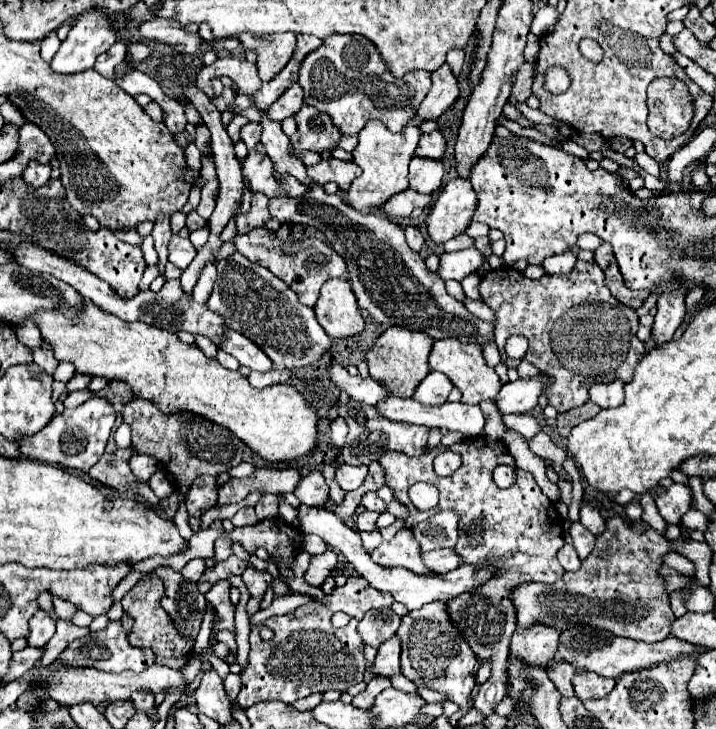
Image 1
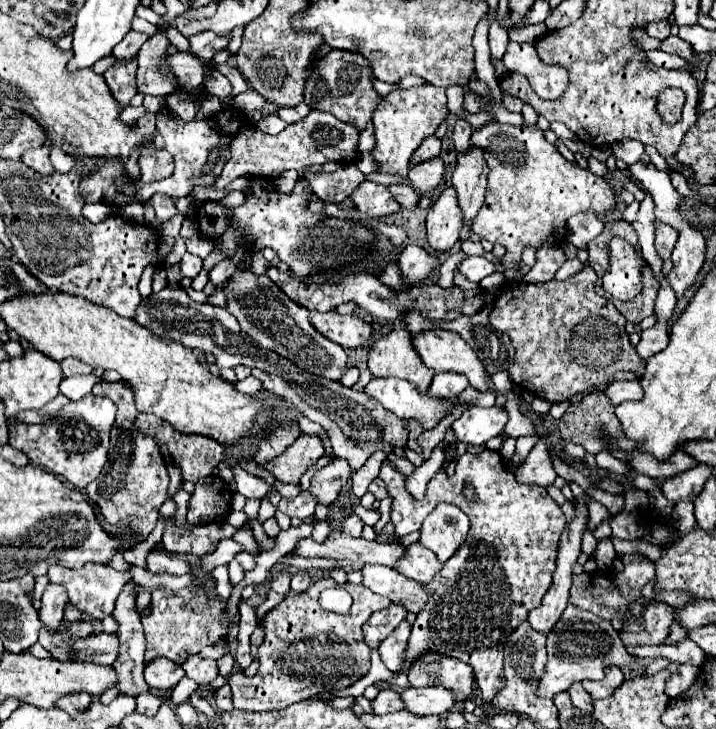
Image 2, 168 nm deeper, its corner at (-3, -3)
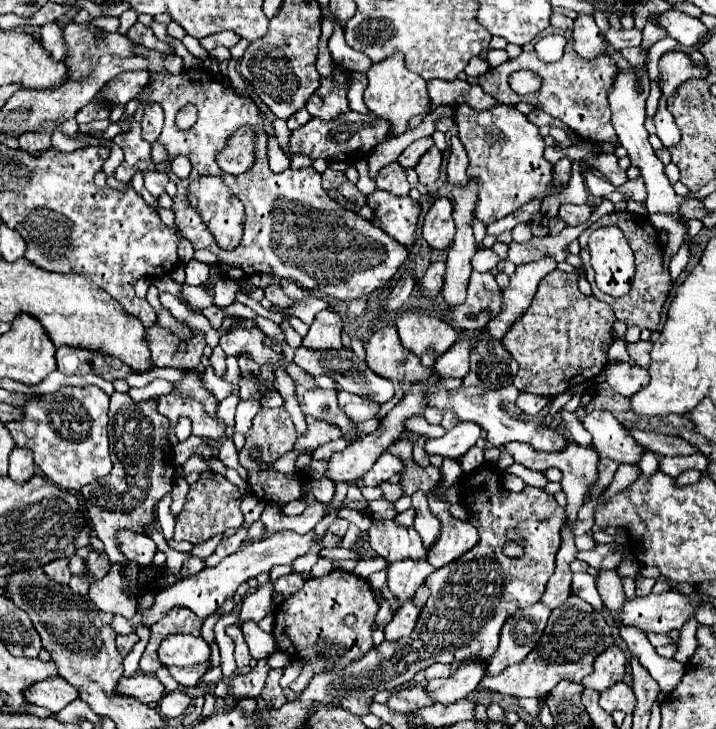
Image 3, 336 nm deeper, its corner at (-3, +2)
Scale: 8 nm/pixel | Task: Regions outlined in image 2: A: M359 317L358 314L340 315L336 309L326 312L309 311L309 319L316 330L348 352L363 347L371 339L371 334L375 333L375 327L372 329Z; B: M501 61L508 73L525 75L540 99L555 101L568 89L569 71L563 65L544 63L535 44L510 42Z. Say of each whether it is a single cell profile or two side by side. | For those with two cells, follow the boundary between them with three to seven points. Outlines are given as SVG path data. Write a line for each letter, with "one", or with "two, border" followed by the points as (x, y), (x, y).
A: one
B: one

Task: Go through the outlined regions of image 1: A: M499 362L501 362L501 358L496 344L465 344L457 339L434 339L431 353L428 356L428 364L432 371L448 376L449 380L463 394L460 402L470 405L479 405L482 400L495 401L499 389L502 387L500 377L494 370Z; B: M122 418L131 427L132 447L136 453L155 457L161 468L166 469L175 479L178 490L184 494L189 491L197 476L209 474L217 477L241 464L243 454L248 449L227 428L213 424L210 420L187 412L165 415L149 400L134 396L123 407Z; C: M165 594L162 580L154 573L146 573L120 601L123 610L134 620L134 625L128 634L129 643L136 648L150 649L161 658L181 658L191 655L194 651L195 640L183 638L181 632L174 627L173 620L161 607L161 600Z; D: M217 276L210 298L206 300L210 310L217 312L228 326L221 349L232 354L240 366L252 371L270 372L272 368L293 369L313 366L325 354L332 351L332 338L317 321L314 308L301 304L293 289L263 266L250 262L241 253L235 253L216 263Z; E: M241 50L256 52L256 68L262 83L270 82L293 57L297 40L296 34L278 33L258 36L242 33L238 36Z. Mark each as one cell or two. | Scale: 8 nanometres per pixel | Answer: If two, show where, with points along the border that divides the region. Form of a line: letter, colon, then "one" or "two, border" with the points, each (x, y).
A: two, border (482, 345), (481, 351), (484, 361), (493, 369)
B: one
C: one
D: two, border (228, 329), (238, 331), (251, 339), (270, 360), (273, 367)
E: one

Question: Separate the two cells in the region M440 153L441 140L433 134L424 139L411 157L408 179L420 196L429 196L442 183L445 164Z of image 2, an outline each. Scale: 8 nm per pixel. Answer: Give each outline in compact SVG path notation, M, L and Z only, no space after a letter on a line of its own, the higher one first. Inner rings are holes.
M435 134L424 139L423 143L416 149L415 154L411 157L411 166L421 163L421 161L428 161L428 159L435 159L441 153L441 140Z
M438 156L435 159L428 159L428 161L421 161L417 165L410 166L408 173L410 185L420 196L429 196L429 193L442 183L444 165Z

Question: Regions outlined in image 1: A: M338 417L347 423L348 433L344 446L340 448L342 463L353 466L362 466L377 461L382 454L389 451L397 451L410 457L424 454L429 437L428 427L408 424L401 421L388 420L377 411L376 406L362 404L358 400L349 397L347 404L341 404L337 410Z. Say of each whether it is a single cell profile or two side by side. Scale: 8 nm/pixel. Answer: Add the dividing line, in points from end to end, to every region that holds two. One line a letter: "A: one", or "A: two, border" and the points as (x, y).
A: one

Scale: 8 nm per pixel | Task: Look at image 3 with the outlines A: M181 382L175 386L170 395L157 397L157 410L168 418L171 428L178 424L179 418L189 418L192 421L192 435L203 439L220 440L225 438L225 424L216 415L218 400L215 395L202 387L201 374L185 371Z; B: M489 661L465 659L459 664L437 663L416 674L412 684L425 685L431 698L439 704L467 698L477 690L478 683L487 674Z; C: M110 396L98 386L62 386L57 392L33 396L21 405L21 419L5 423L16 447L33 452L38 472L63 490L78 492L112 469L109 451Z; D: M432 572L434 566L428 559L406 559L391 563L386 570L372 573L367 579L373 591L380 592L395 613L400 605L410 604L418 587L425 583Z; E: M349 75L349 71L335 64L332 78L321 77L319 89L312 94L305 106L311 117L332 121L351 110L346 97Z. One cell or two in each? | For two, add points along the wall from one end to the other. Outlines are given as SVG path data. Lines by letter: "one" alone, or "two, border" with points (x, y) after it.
A: one
B: two, border (454, 666), (452, 672), (446, 677), (434, 677), (425, 685)
C: one
D: two, border (388, 568), (386, 571), (386, 583), (400, 604)
E: one

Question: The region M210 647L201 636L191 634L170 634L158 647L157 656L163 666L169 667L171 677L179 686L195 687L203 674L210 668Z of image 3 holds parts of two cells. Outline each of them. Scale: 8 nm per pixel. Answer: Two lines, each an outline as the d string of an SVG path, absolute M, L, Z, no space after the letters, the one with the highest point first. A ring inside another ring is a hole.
M170 634L158 647L157 656L163 666L195 666L210 661L210 647L201 636Z
M206 661L195 666L186 666L184 668L172 666L169 667L169 673L179 686L195 687L201 682L203 674L208 671L209 668L210 662Z

